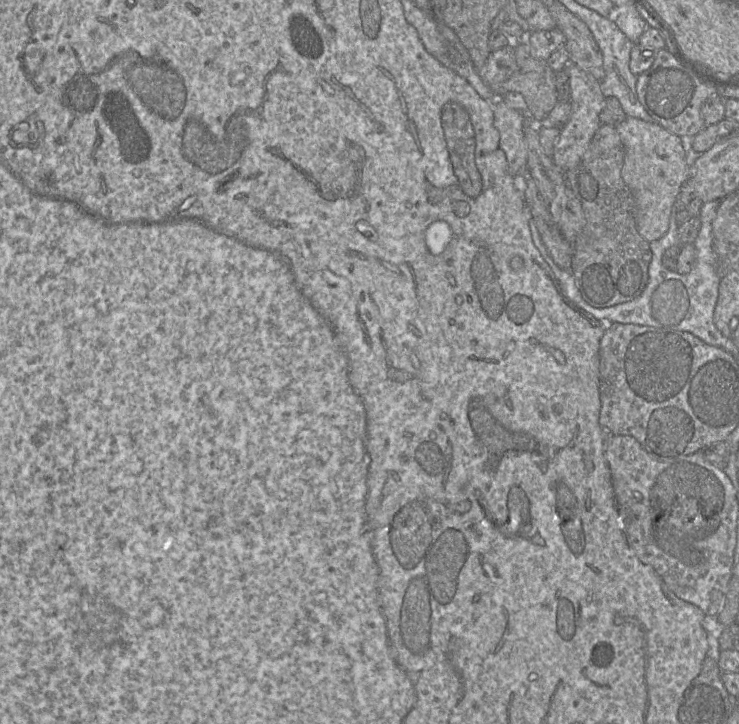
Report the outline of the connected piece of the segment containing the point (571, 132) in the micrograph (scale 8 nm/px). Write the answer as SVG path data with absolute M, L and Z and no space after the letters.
M570 63L564 70L567 70L570 77L572 111L568 122L561 129L560 136L555 144L552 160L562 171L568 171L580 162L594 134L599 129L601 125L599 115L604 107L606 97L600 88L600 81L592 74L573 63Z

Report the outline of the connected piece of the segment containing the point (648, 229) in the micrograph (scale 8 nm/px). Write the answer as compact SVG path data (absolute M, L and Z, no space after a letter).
M630 116L616 129L624 146L621 176L634 198L636 229L646 241L658 240L666 234L677 195L691 176L692 155L687 141L656 122Z

